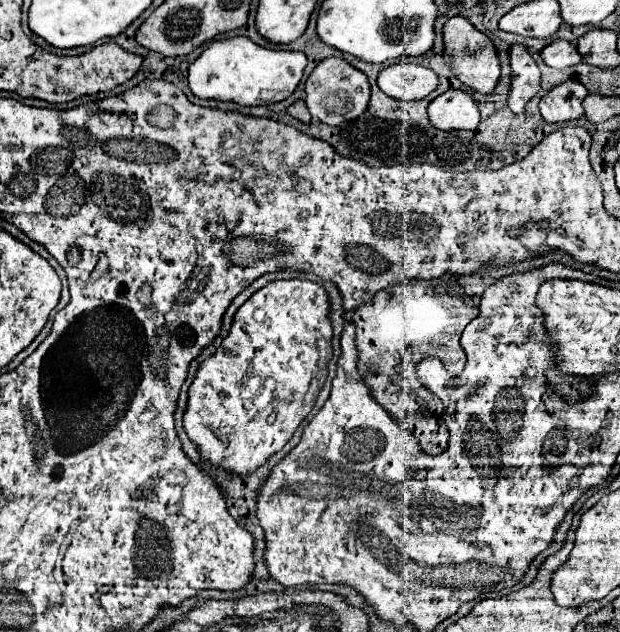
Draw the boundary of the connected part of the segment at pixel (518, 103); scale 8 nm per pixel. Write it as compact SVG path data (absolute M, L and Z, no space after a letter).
M511 45L511 91L507 105L513 113L521 113L527 101L541 89L541 73L535 59L523 45Z

